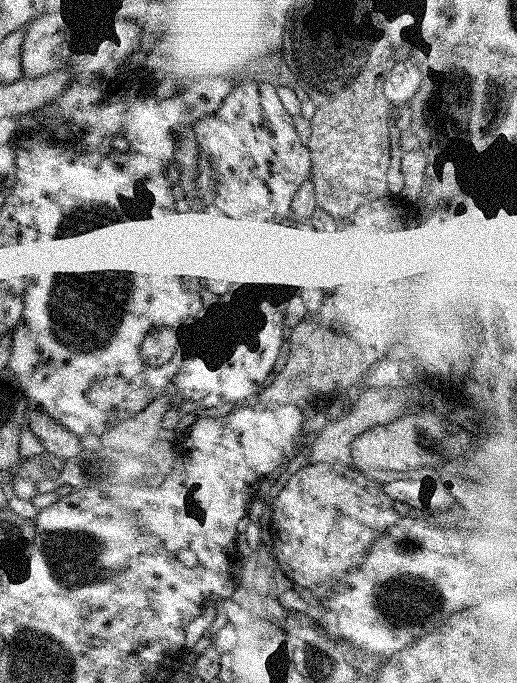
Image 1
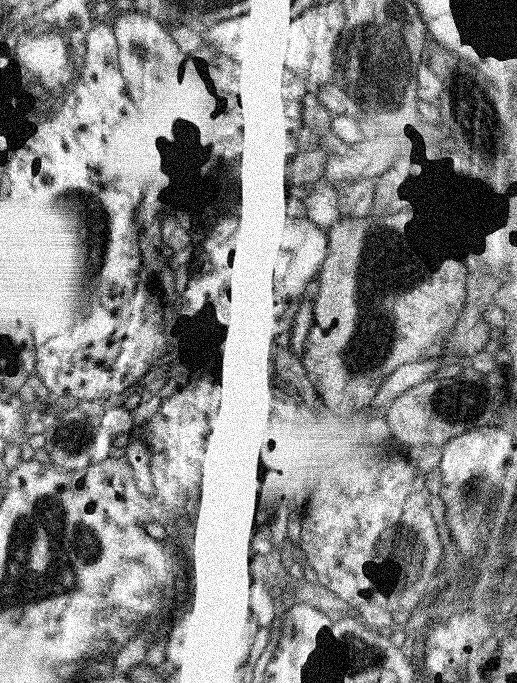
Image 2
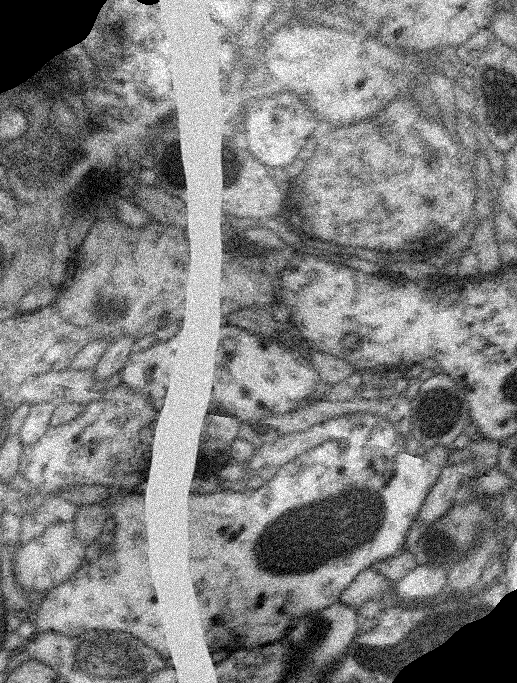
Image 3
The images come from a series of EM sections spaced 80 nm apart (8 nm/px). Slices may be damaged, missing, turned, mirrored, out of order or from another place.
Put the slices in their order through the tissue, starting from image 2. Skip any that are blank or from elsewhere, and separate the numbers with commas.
2, 3, 1

